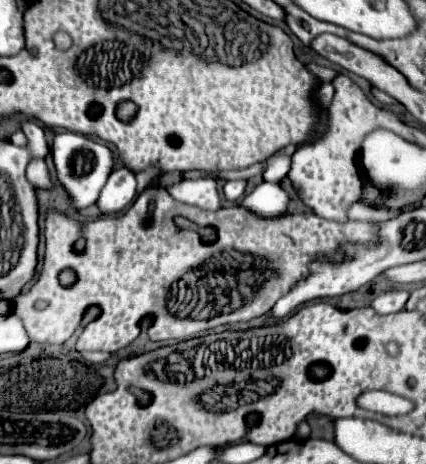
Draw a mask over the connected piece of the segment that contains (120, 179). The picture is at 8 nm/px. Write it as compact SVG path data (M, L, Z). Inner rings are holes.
M121 166L109 176L107 184L103 186L97 200L97 208L101 210L101 214L117 214L127 204L131 204L135 194L137 194L135 174Z

